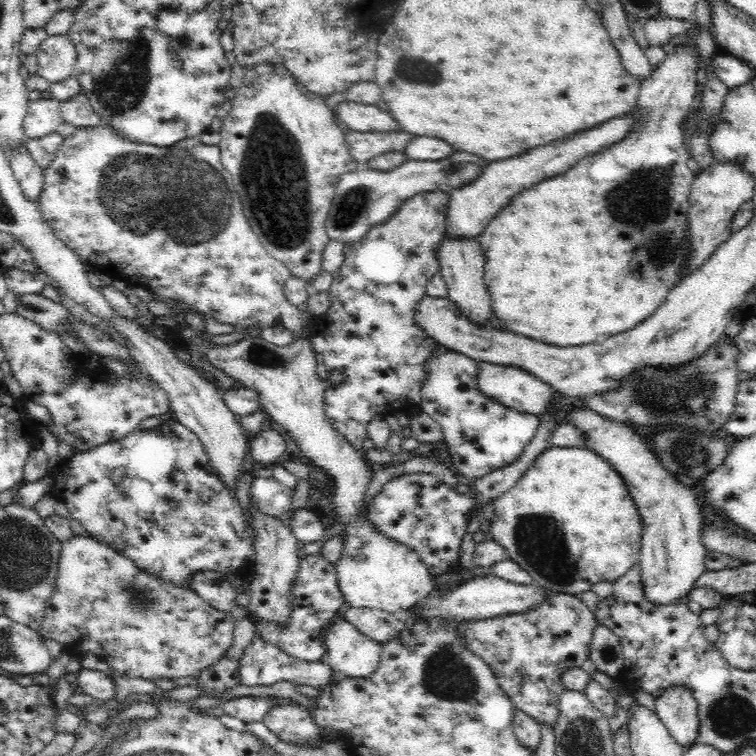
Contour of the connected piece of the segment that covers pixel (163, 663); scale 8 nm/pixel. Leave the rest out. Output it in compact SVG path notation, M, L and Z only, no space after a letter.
M74 535L61 544L59 569L39 634L60 642L72 657L92 652L120 674L134 678L184 678L212 666L230 648L236 620L212 608L190 587L176 587L140 571L134 561L120 556L96 538Z

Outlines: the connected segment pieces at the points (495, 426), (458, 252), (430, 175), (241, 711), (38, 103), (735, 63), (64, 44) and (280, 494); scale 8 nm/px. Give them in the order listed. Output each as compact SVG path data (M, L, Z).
M446 349L438 350L436 356L426 364L428 378L422 384L422 404L420 408L430 418L434 419L443 430L443 441L448 445L452 456L452 464L456 468L456 474L462 477L480 479L498 468L504 468L512 464L528 444L539 427L539 416L534 414L514 411L500 403L496 403L490 397L480 392L478 385L478 362Z
M446 239L440 243L437 257L440 263L439 272L447 284L447 297L456 303L460 313L468 321L480 326L489 326L492 317L490 296L484 282L484 256L480 251L480 243L476 239Z
M454 152L448 158L437 161L406 160L398 168L382 172L360 167L354 172L344 173L338 179L328 218L325 222L330 240L353 243L362 240L366 233L381 225L396 212L398 206L418 192L443 190L450 194L470 184L490 164L468 152Z
M275 695L268 696L240 696L232 698L224 704L221 704L222 710L242 722L263 722L263 718L271 711L271 708L277 707L284 701L298 703L291 698L282 698Z
M49 98L30 101L23 120L23 138L28 141L53 134L62 123L59 100Z
M716 55L711 60L713 74L729 89L736 88L752 80L754 72L742 59L729 55Z
M68 33L47 36L35 55L37 74L44 80L54 84L74 75L77 50Z
M273 478L249 479L251 500L268 516L280 517L282 514L292 510L292 497L294 491Z

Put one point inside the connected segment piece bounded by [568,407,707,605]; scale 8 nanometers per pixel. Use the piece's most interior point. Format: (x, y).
(672, 559)

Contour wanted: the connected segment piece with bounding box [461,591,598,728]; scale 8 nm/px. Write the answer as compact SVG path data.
M548 591L549 597L535 609L529 610L530 612L524 612L524 614L512 614L512 616L498 616L492 619L482 621L468 621L461 626L461 634L465 640L468 650L471 650L474 654L478 655L482 660L486 661L486 664L492 669L498 684L501 689L510 697L510 700L514 703L516 709L524 712L528 716L532 717L536 723L552 727L556 724L559 717L559 700L561 694L566 691L563 682L561 681L561 674L565 670L574 667L581 667L583 662L586 662L590 658L592 650L591 642L593 639L593 630L598 626L595 615L586 607L584 602L580 601L575 595L565 595L555 593L554 591Z

